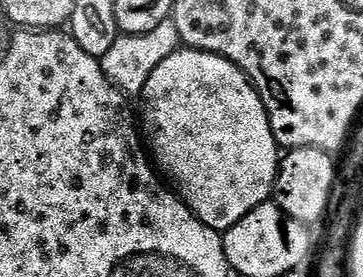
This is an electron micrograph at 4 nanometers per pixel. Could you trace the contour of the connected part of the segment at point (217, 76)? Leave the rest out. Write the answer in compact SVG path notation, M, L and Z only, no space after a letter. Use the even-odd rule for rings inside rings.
M179 47L178 51L168 54L168 58L164 58L164 62L160 62L160 66L156 66L156 70L152 70L152 78L148 78L144 90L140 93L140 100L142 100L140 124L144 129L144 140L148 145L149 155L156 165L157 171L169 181L182 203L194 211L194 216L200 218L200 222L204 222L212 230L225 234L232 226L236 226L236 222L240 222L240 218L244 218L244 214L256 210L256 206L267 203L273 197L274 183L278 177L280 149L272 134L272 126L268 122L268 114L260 94L250 83L250 79L232 62L228 62L228 58L217 56L215 52L201 52L195 48Z

